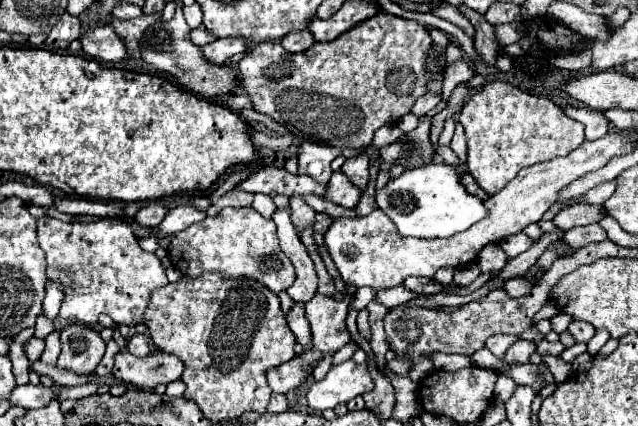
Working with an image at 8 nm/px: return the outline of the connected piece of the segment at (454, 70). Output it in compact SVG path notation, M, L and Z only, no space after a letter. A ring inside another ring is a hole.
M458 62L454 66L448 66L446 76L444 76L444 86L442 86L442 94L440 98L446 102L454 90L454 86L458 86L460 82L466 82L474 76L474 70L466 64L466 62Z

